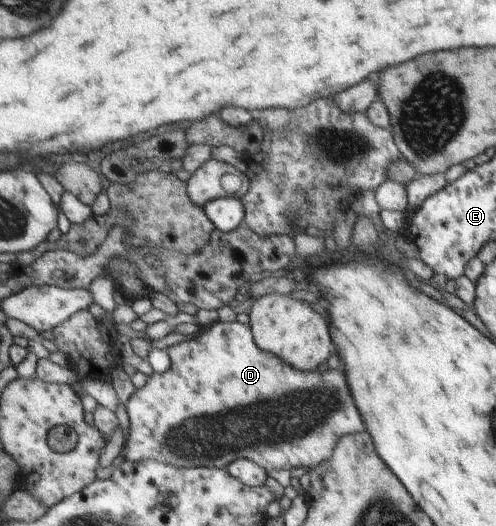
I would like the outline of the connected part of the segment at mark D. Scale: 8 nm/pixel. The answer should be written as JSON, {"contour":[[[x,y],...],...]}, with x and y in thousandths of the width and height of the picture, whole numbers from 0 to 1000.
{"contour":[[[440,610],[413,624],[399,639],[387,641],[383,646],[373,646],[361,654],[349,654],[335,663],[337,677],[345,684],[345,696],[333,707],[308,705],[298,715],[294,730],[286,738],[274,740],[264,751],[256,766],[260,791],[260,831],[246,848],[246,865],[254,876],[266,880],[286,880],[294,875],[325,876],[333,882],[347,882],[357,888],[438,888],[448,892],[460,886],[478,873],[502,873],[526,884],[526,890],[542,894],[571,892],[587,894],[607,886],[619,890],[639,888],[655,873],[669,867],[673,852],[679,848],[679,837],[685,837],[696,827],[712,825],[714,821],[736,817],[728,791],[708,760],[696,715],[688,703],[659,703],[659,707],[627,707],[627,711],[611,711],[603,703],[591,703],[587,696],[579,696],[571,684],[554,681],[550,673],[526,669],[514,654],[508,624],[500,616],[488,616],[480,610],[448,612]]]}

